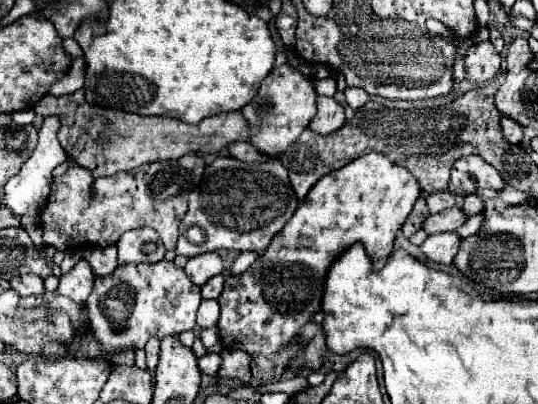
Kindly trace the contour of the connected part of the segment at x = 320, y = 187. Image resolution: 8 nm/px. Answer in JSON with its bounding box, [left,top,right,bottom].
[218,152,420,382]

